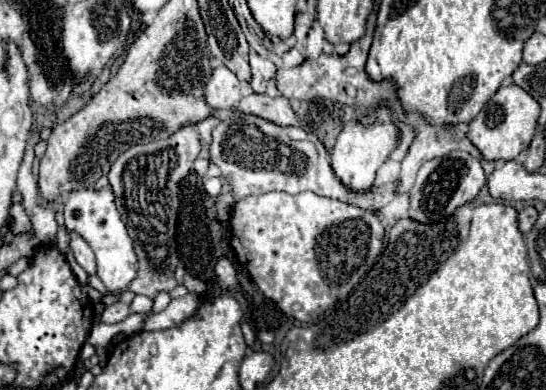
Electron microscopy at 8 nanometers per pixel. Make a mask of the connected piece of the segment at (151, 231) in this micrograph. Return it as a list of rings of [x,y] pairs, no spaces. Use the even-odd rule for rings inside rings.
[[[193,126],[181,128],[177,134],[169,136],[159,154],[147,154],[147,144],[137,144],[125,150],[115,164],[111,166],[107,178],[109,186],[115,194],[115,206],[119,206],[119,214],[135,242],[139,272],[137,278],[129,284],[129,290],[135,294],[143,294],[155,298],[159,292],[171,292],[175,282],[175,268],[179,264],[177,244],[175,244],[175,228],[179,214],[179,182],[191,172],[193,160],[199,156],[201,144]]]

